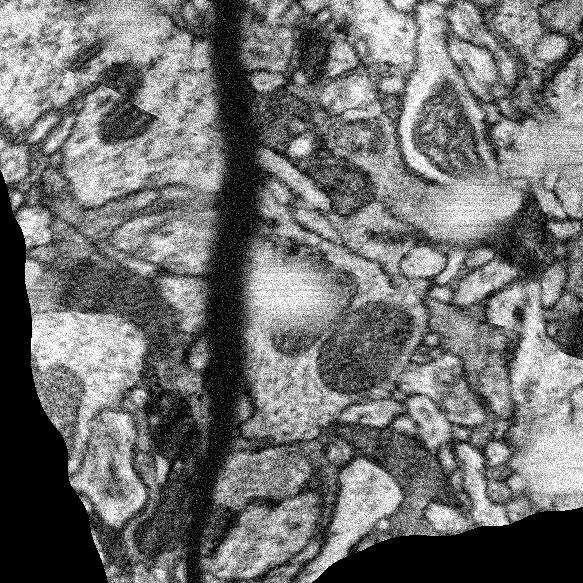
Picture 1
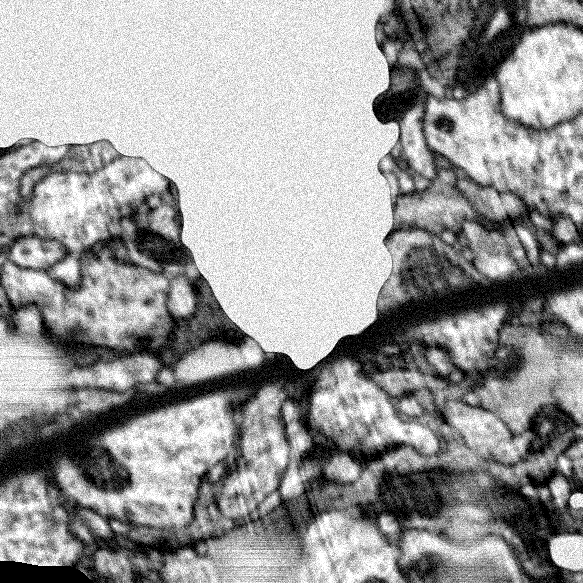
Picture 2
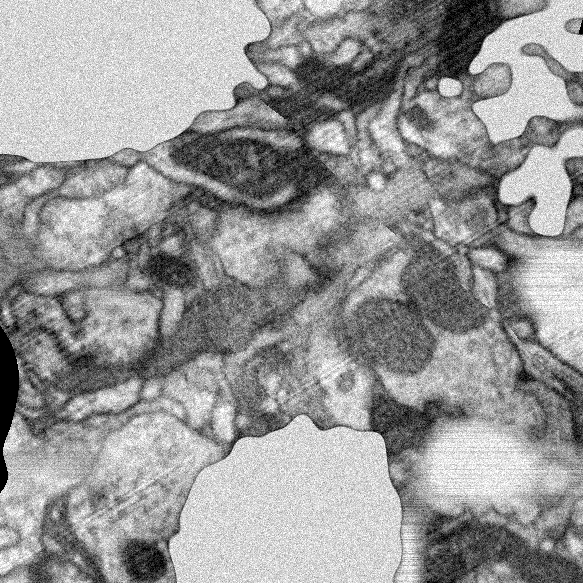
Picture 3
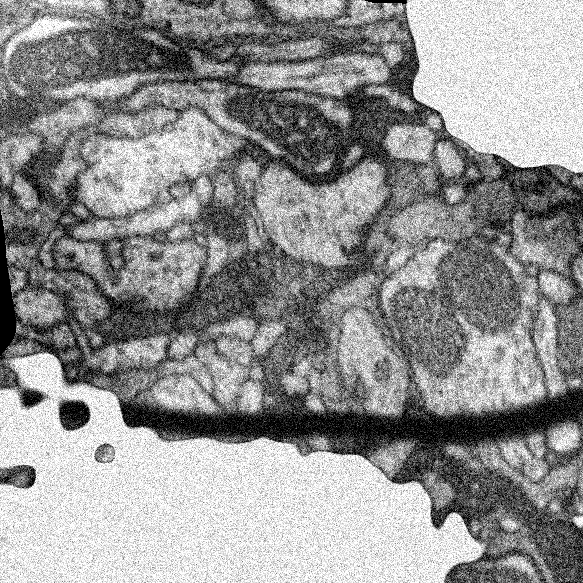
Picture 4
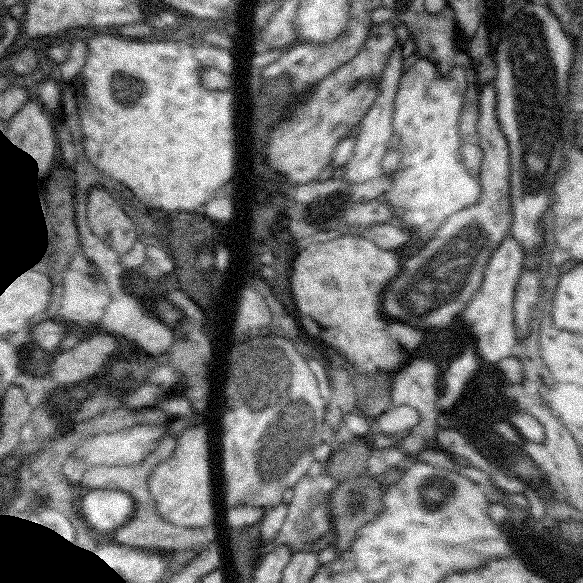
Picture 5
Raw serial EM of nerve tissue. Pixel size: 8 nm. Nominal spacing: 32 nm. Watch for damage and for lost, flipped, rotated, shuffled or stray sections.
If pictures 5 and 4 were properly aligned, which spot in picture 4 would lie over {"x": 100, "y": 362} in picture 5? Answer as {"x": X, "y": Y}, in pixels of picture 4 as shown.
{"x": 435, "y": 470}

